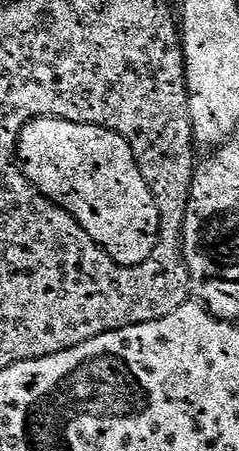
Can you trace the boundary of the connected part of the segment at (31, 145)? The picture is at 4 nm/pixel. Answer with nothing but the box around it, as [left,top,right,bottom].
[17,116,160,267]

